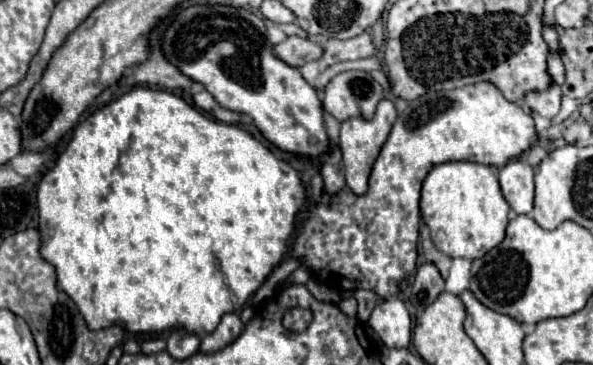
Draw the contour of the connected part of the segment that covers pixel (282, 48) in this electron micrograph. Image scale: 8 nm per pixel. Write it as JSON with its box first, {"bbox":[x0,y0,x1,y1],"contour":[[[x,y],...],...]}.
{"bbox":[273,36,323,66],"contour":[[[289,36],[285,42],[277,44],[273,48],[275,56],[281,58],[283,62],[287,62],[289,66],[303,66],[303,62],[311,62],[311,60],[319,60],[323,56],[323,48],[309,40],[309,38],[301,38],[301,36]]]}

